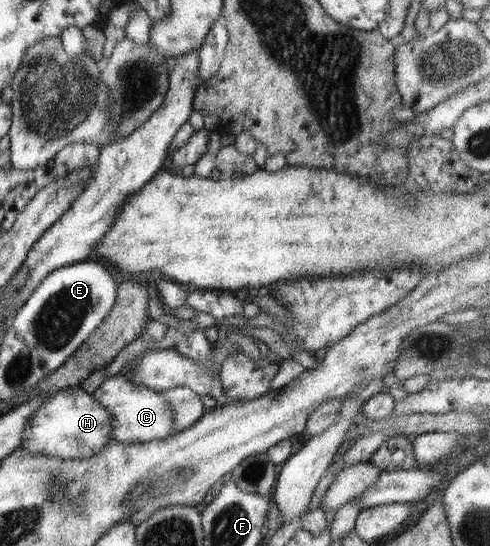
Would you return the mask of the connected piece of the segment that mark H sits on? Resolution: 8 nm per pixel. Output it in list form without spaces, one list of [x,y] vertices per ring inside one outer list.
[[[70,386],[59,390],[59,393],[55,393],[51,399],[41,403],[37,411],[33,411],[33,415],[21,432],[21,443],[18,443],[17,448],[47,457],[87,459],[112,441],[111,430],[113,430],[111,414],[88,391],[81,387]]]

